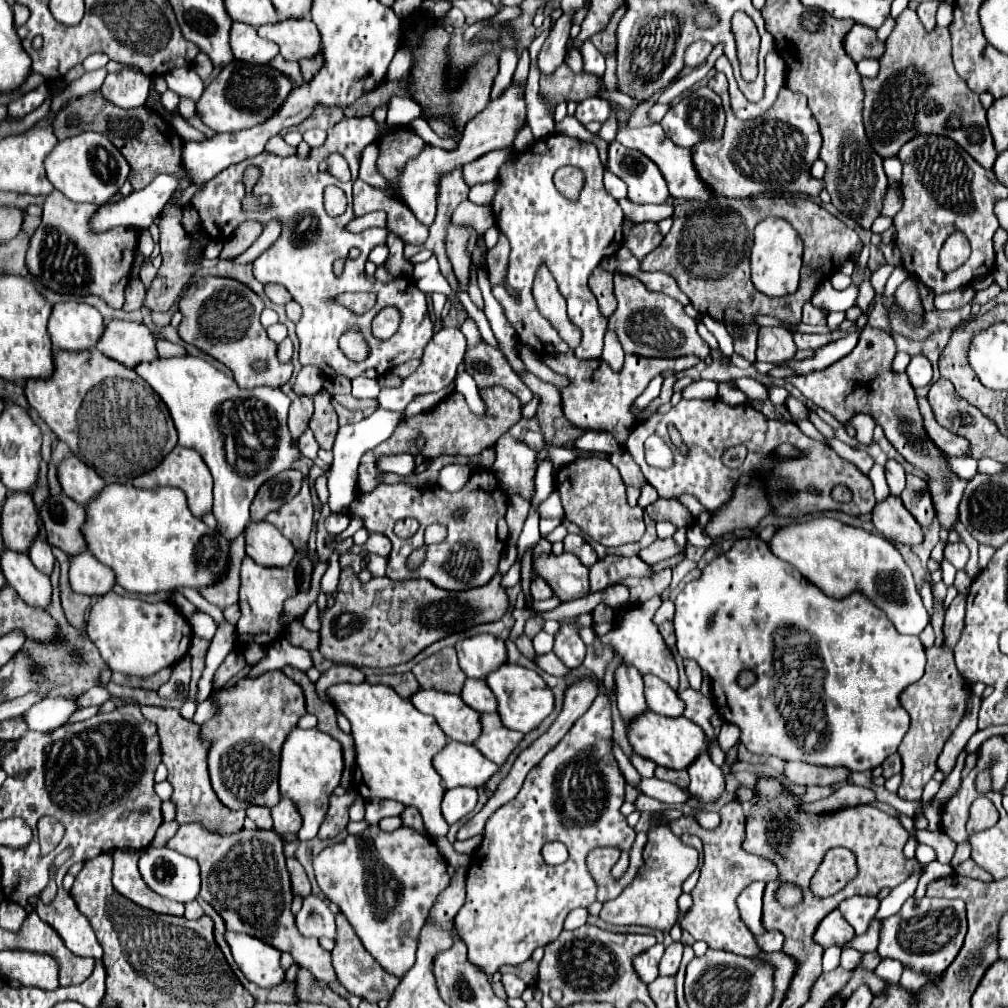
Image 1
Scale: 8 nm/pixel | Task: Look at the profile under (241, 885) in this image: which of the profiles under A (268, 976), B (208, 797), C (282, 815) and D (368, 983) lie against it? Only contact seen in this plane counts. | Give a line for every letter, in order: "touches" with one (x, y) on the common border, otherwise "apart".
A: touches (256, 938)
B: touches (212, 831)
C: touches (281, 834)
D: touches (333, 967)

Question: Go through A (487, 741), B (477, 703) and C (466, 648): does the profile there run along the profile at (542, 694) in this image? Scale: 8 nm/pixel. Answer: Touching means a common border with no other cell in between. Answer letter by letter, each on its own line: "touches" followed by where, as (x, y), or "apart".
A: touches (508, 726)
B: touches (493, 694)
C: touches (496, 669)

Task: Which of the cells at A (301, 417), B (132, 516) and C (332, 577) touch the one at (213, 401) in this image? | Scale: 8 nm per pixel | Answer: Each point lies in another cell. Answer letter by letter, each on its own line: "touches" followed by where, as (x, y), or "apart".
A: touches (287, 422)
B: touches (224, 535)
C: apart

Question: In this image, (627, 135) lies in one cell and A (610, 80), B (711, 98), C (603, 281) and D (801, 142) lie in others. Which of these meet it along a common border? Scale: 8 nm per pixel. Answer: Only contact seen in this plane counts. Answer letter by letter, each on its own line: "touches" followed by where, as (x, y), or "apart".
A: apart
B: touches (672, 140)
C: apart
D: touches (699, 173)

